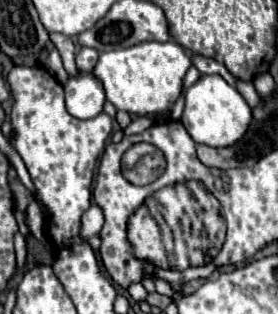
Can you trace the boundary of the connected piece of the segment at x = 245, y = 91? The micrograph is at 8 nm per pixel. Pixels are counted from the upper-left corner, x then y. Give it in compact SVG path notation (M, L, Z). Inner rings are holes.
M236 81L236 89L238 89L238 93L244 97L244 101L246 101L250 107L258 105L258 93L256 93L252 81Z

